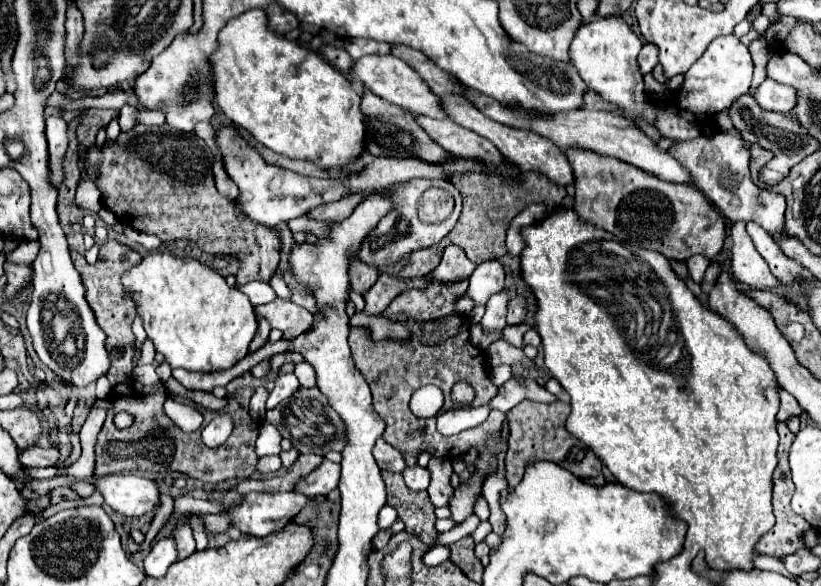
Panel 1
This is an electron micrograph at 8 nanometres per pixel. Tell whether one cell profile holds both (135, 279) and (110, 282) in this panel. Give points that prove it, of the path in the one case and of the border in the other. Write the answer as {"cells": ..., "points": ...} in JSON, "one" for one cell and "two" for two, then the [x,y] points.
{"cells":"two","points":[[137,317],[135,305],[125,295],[121,279],[132,266],[139,264],[143,257]]}

